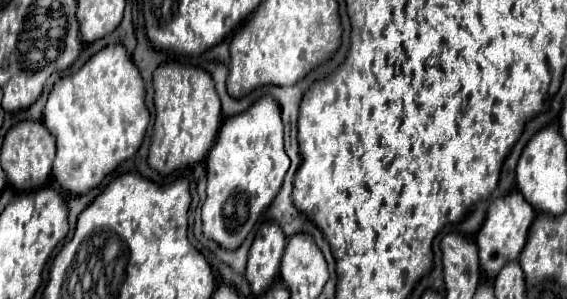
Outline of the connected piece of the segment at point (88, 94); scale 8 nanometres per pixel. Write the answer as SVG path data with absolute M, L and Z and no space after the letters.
M123 44L101 48L79 72L53 84L43 110L43 124L57 140L53 176L61 188L85 194L139 150L149 124L143 100L143 80Z

